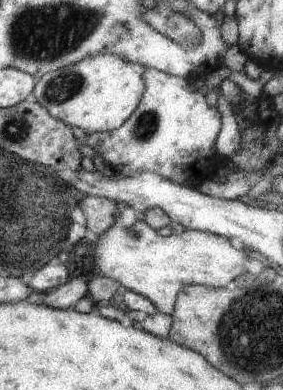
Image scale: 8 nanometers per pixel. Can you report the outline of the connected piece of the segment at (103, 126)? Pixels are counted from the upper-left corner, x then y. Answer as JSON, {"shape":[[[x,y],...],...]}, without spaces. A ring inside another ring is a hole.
{"shape":[[[116,53],[90,56],[77,64],[70,64],[65,68],[45,73],[37,81],[32,96],[51,113],[52,117],[62,120],[69,126],[79,127],[85,133],[111,132],[124,124],[137,108],[145,89],[144,71],[143,65],[126,61]]]}

